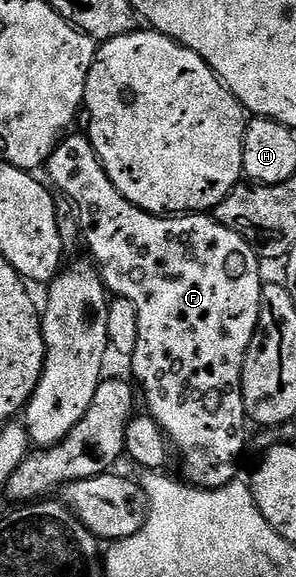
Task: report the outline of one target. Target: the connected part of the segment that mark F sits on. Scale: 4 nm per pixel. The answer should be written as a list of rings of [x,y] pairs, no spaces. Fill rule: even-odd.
[[[85,134],[72,135],[63,138],[55,147],[44,164],[44,171],[50,174],[51,180],[49,179],[49,182],[56,188],[57,194],[66,195],[68,201],[72,201],[72,205],[78,211],[78,230],[84,240],[85,250],[86,247],[90,250],[91,256],[89,255],[89,258],[98,268],[98,274],[101,275],[107,292],[111,296],[127,299],[132,301],[132,305],[136,305],[136,313],[140,321],[140,333],[136,341],[132,362],[134,362],[134,375],[138,378],[139,384],[137,383],[137,386],[140,391],[140,386],[142,386],[142,391],[146,394],[145,410],[160,425],[163,435],[166,436],[171,448],[176,452],[176,459],[182,462],[181,478],[185,482],[192,487],[205,487],[207,491],[233,483],[239,478],[238,462],[241,461],[242,450],[246,447],[248,420],[244,409],[244,397],[242,396],[242,366],[244,365],[244,357],[248,353],[248,345],[258,328],[258,318],[260,317],[260,293],[264,282],[262,271],[258,268],[260,257],[246,244],[244,237],[240,237],[209,214],[183,213],[177,217],[163,217],[149,215],[136,205],[132,205],[119,193],[116,185],[112,185],[112,181],[106,170],[103,169],[102,162],[98,160],[96,149],[90,144],[89,138]]]

